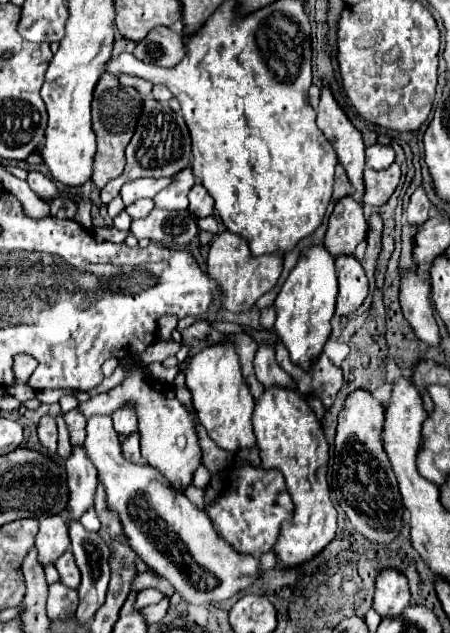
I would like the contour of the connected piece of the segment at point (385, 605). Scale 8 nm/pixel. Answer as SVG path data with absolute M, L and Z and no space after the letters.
M382 569L376 577L376 595L374 609L380 617L402 615L402 611L410 605L408 579L398 569Z

